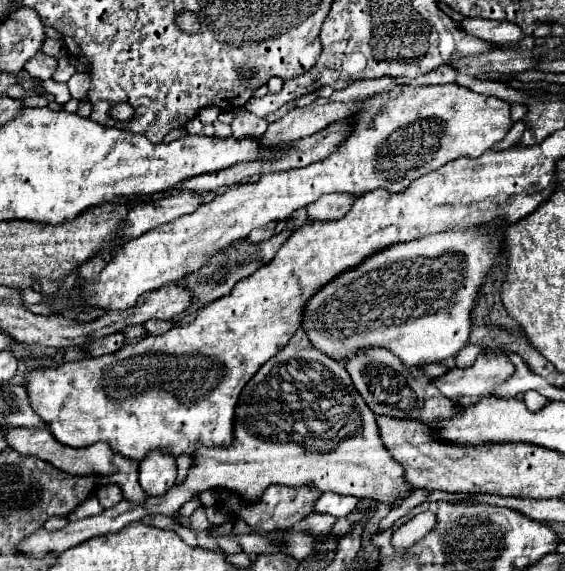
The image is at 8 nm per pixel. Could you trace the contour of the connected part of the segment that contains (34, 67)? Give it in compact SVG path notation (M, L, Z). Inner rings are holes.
M40 50L36 56L32 56L32 58L26 62L24 70L26 70L32 78L48 80L48 78L52 78L52 74L54 74L54 70L56 70L56 64L58 64L56 58L48 56L48 54L44 54L44 52Z

